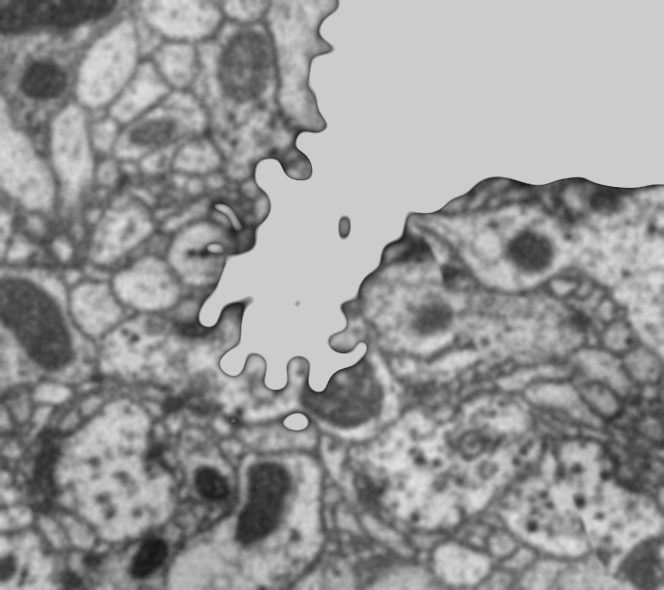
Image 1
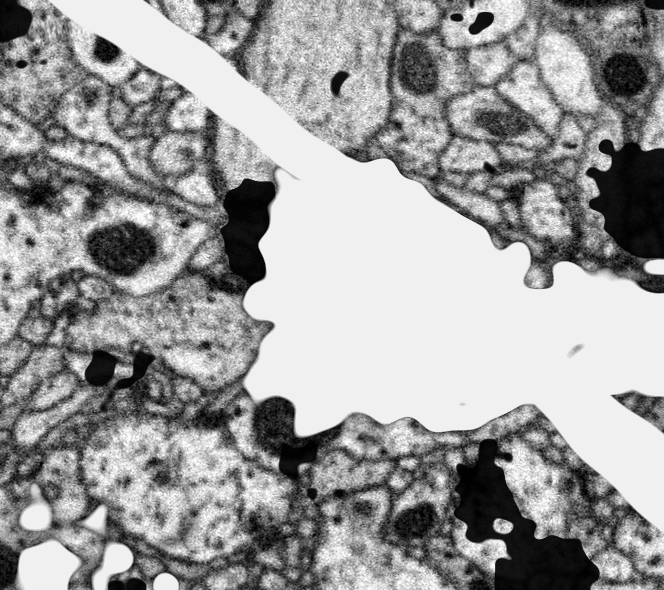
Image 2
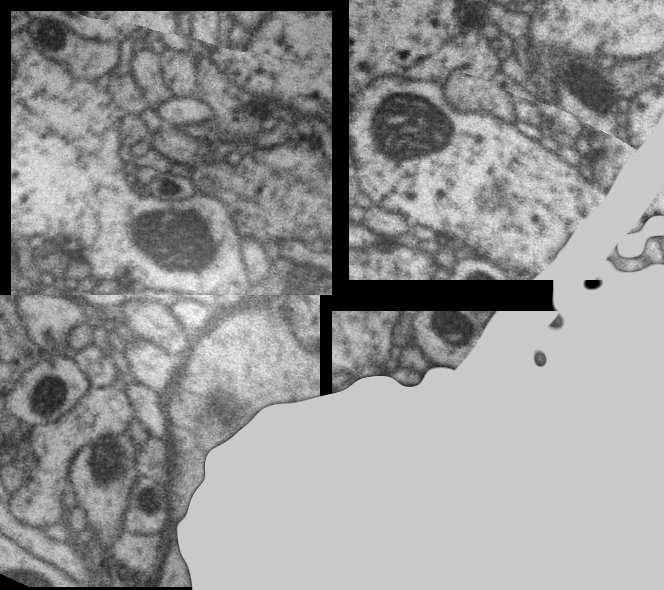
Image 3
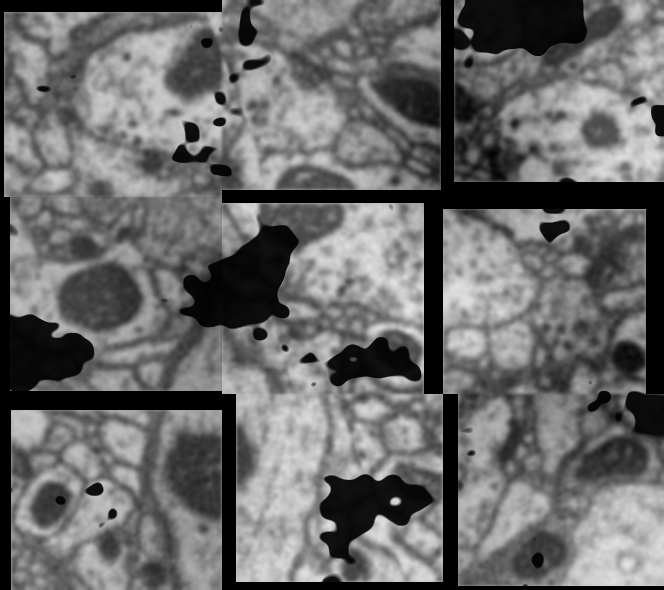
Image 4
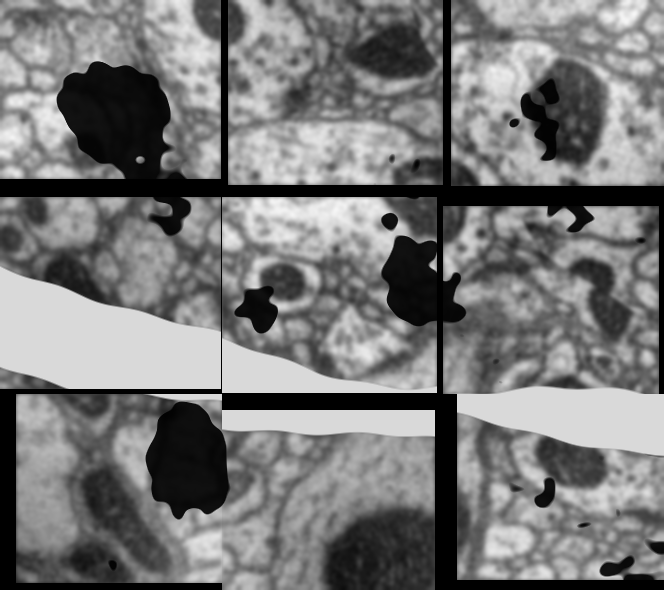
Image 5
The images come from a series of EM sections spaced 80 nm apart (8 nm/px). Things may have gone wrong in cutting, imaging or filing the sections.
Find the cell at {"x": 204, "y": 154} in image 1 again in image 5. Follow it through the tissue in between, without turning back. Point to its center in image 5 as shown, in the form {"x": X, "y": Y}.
{"x": 260, "y": 445}

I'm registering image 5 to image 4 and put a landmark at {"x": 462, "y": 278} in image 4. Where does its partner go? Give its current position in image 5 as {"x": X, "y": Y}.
{"x": 267, "y": 180}

